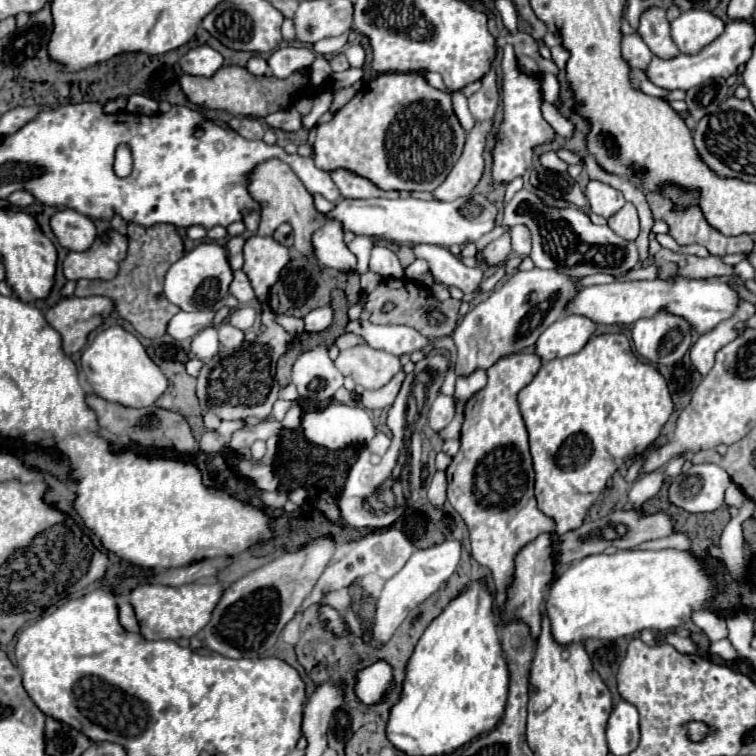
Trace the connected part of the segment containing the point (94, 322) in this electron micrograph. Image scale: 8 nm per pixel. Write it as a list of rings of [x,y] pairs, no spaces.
[[[70,296],[62,298],[46,312],[46,322],[60,332],[62,348],[70,356],[86,346],[88,334],[94,328],[102,326],[112,312],[116,312],[112,298]]]

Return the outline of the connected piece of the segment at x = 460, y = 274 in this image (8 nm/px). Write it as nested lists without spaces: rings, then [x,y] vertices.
[[[418,244],[414,246],[414,254],[418,258],[428,260],[430,270],[434,278],[442,284],[450,284],[460,288],[462,292],[470,294],[478,290],[484,272],[480,268],[468,268],[464,266],[456,256],[452,256],[446,248],[442,246],[430,246],[430,244]]]

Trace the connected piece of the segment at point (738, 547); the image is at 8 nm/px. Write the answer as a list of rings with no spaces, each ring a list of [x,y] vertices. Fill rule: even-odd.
[[[746,500],[744,506],[740,508],[740,514],[732,518],[720,538],[720,554],[724,558],[724,564],[730,570],[732,578],[742,578],[742,570],[746,570],[746,548],[744,548],[744,538],[742,538],[742,522],[752,516],[754,502]]]

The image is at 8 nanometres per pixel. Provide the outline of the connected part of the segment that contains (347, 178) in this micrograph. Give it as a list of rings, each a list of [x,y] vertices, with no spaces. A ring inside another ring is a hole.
[[[334,170],[332,180],[340,188],[340,194],[344,198],[398,198],[400,192],[382,192],[376,184],[372,184],[368,178],[362,178],[350,170]]]

